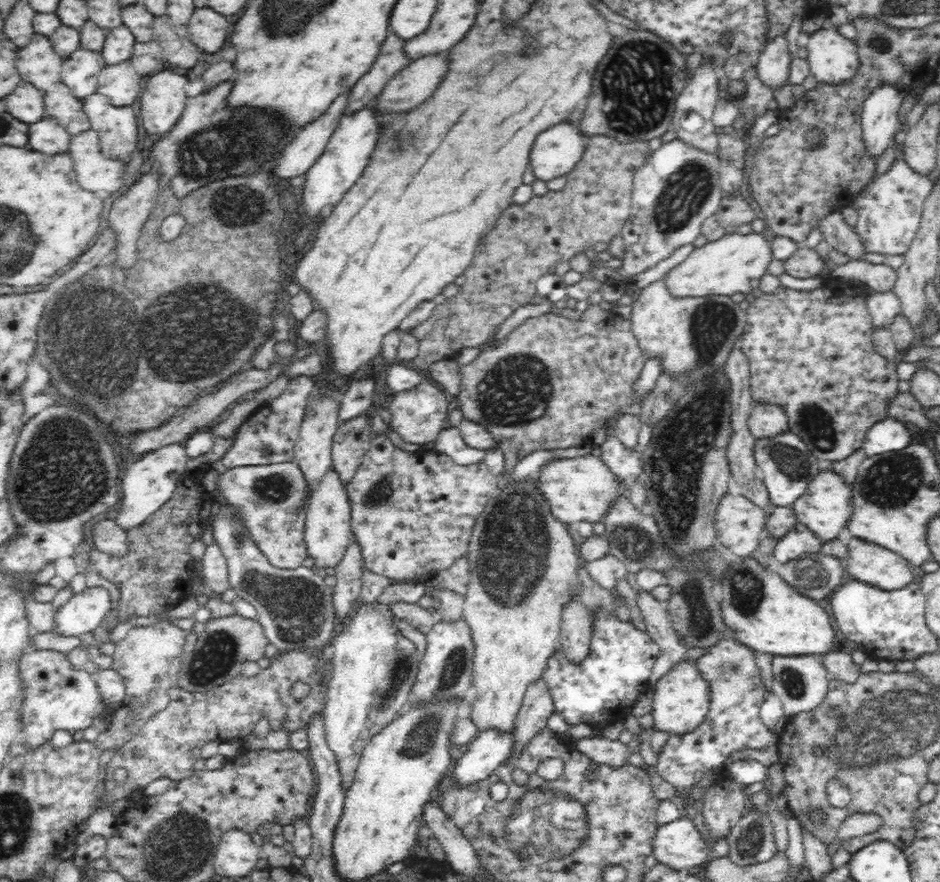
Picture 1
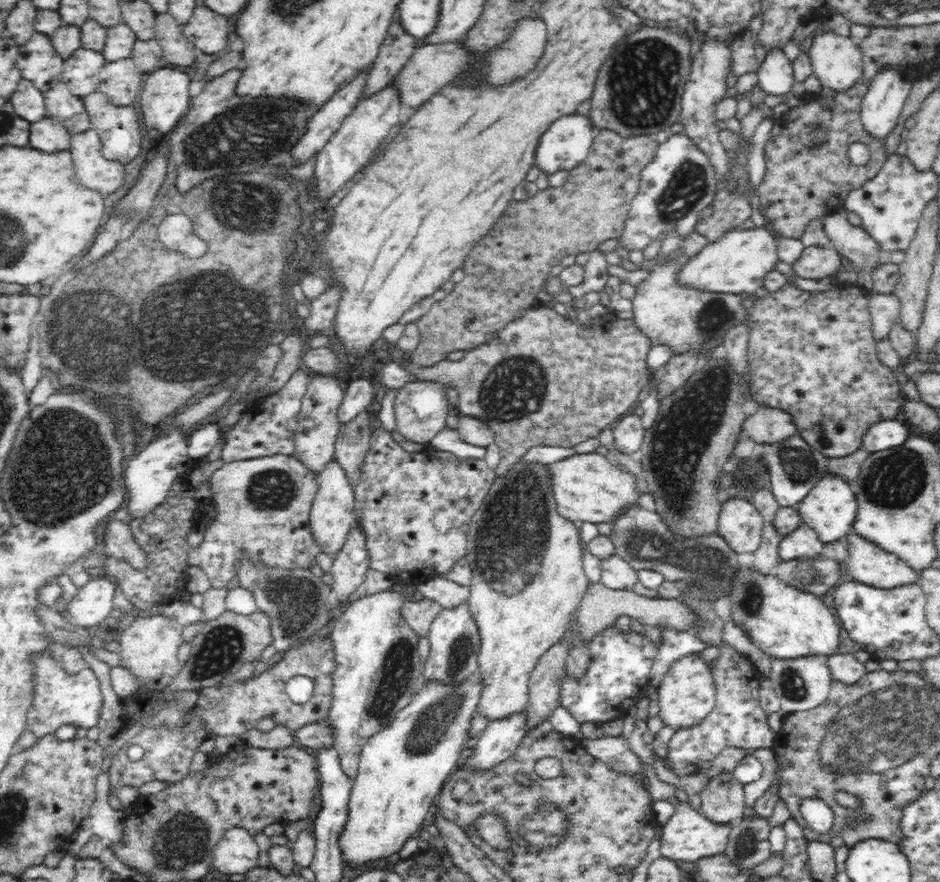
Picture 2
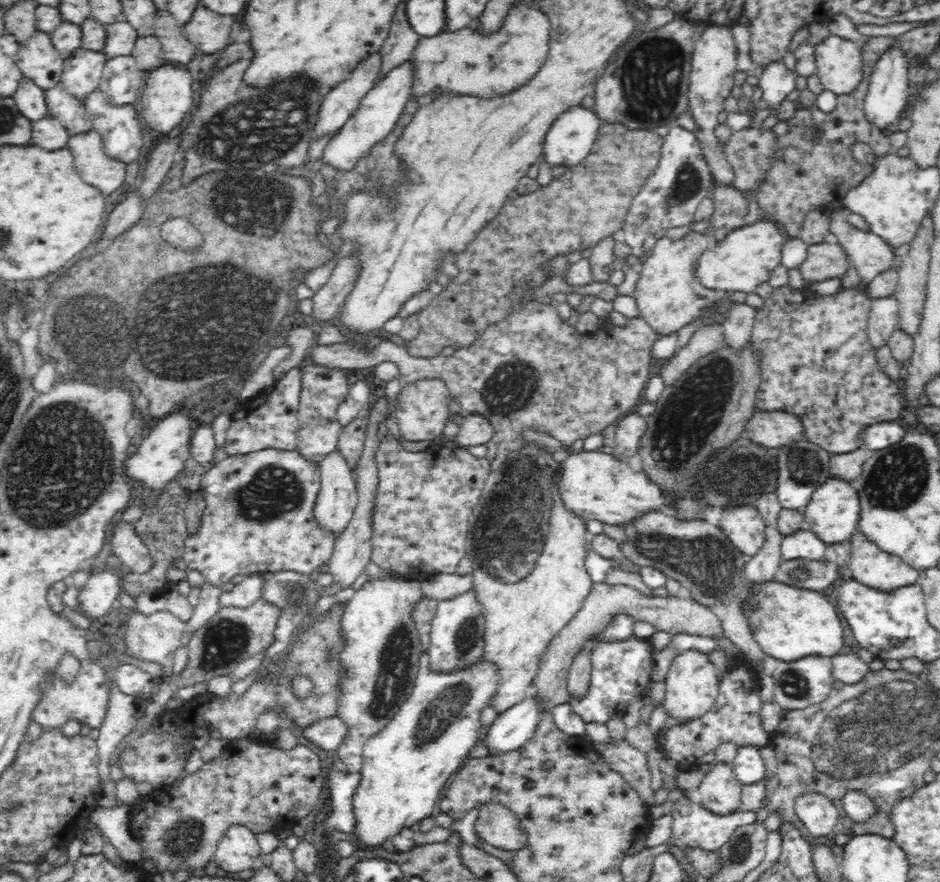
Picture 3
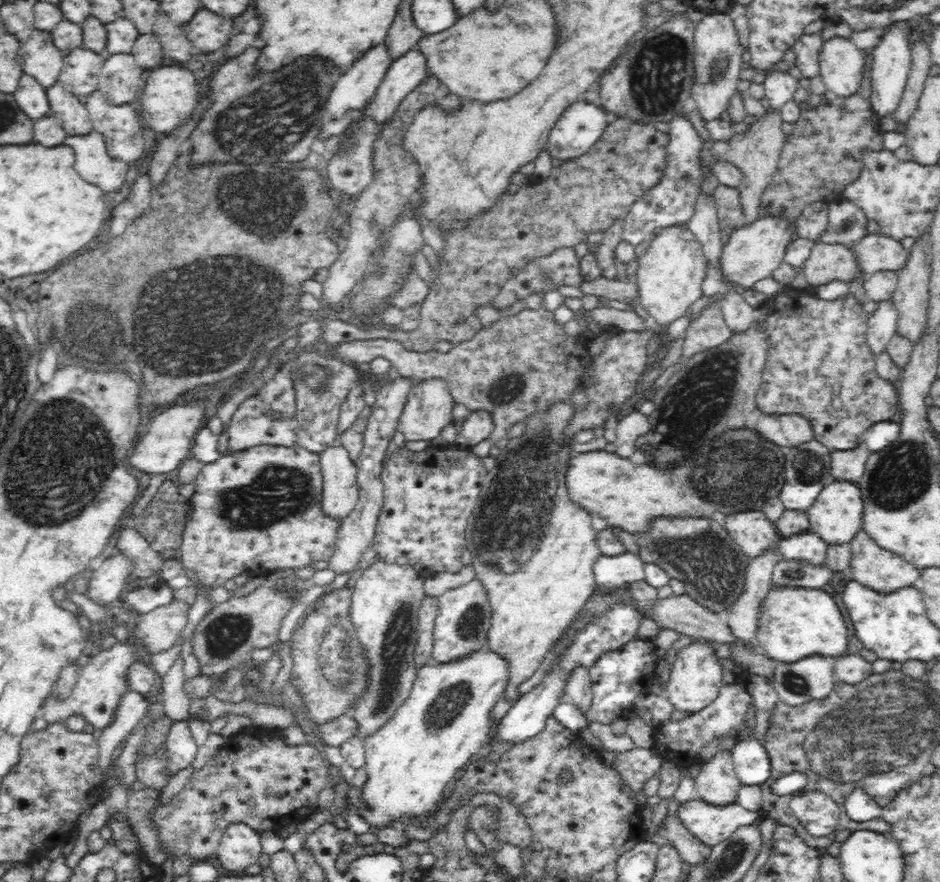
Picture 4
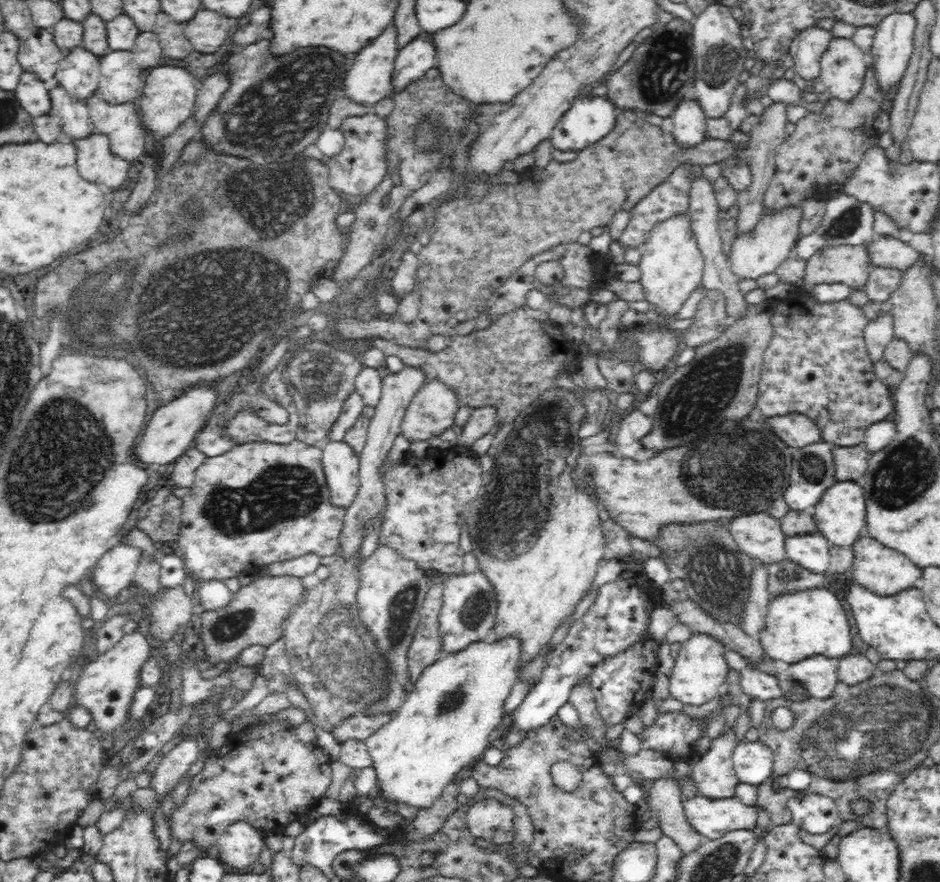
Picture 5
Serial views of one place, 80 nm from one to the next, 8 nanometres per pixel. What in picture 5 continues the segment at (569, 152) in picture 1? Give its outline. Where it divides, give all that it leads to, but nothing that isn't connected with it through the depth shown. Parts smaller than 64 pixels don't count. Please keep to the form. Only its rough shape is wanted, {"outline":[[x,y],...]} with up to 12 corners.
{"outline":[[580,94],[550,134],[552,147],[580,151],[616,128],[607,96]]}

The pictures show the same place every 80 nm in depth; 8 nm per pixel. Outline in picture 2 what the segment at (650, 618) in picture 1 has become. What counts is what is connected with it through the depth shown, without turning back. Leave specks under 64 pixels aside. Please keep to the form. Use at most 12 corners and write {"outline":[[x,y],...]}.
{"outline":[[662,629],[649,682],[658,687],[681,656],[706,650],[693,632]]}

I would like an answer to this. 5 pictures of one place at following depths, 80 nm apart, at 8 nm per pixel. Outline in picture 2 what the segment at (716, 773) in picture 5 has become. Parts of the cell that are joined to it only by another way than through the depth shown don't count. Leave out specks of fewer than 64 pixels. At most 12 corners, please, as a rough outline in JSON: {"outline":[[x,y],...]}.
{"outline":[[720,772],[700,791],[701,811],[719,823],[747,813],[743,785]]}

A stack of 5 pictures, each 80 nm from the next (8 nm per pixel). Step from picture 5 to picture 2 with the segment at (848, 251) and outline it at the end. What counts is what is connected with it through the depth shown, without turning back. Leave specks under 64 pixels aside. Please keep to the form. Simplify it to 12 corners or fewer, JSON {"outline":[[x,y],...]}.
{"outline":[[834,245],[806,247],[792,264],[799,280],[835,276],[842,254]]}

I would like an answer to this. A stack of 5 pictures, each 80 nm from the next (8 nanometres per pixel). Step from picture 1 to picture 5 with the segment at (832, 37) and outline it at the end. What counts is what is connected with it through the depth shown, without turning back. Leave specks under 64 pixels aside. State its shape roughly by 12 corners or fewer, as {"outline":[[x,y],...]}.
{"outline":[[835,38],[820,60],[830,97],[850,102],[865,84],[864,52]]}

